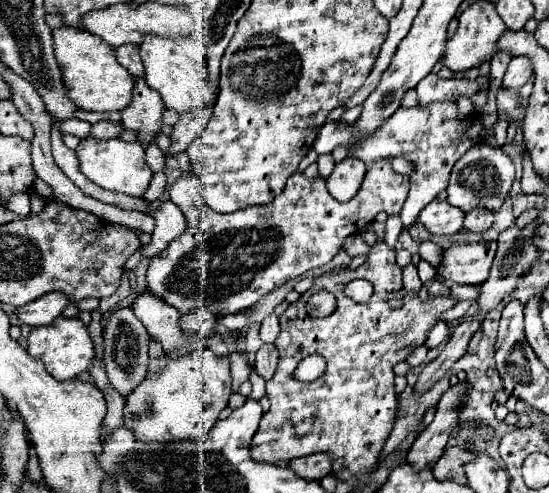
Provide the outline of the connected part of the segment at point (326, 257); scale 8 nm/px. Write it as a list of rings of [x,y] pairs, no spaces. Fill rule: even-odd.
[[[379,160],[367,170],[361,190],[349,202],[337,202],[327,192],[325,180],[307,180],[301,172],[295,172],[289,178],[285,190],[273,202],[233,214],[219,214],[205,204],[201,182],[191,172],[189,176],[181,176],[169,190],[171,202],[175,202],[187,218],[187,230],[169,242],[169,246],[159,256],[151,258],[147,268],[147,290],[169,306],[177,308],[179,314],[189,314],[197,308],[209,308],[213,314],[237,314],[245,308],[251,308],[261,296],[285,284],[287,280],[327,264],[341,250],[345,238],[351,234],[361,234],[361,230],[369,226],[379,212],[387,212],[389,216],[399,214],[407,194],[409,176],[399,176],[393,172],[391,160]]]

